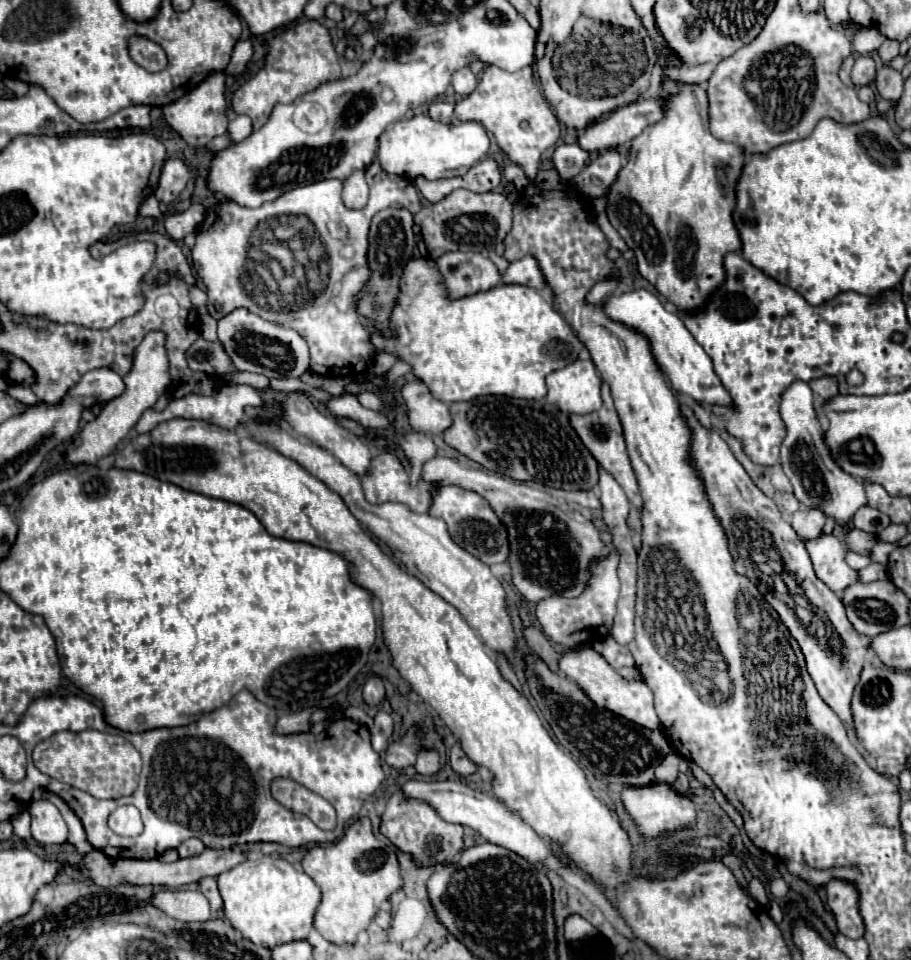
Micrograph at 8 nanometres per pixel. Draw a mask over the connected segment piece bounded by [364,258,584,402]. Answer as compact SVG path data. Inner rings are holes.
M412 258L402 268L400 292L390 314L390 326L396 330L396 336L382 336L380 330L366 320L364 326L370 332L370 344L376 352L396 354L398 360L412 364L414 376L428 386L436 400L442 402L472 400L486 394L540 400L548 392L544 378L552 370L560 370L574 362L584 348L566 320L554 310L554 306L540 290L532 290L520 284L498 284L486 292L476 292L464 298L450 298L436 260L428 258Z

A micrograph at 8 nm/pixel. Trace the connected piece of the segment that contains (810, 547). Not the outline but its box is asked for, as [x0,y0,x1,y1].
[806,534,858,594]

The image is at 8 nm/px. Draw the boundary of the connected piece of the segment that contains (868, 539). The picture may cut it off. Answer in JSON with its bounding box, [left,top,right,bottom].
[846,528,876,554]

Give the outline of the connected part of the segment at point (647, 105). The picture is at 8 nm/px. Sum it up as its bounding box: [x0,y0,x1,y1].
[576,98,664,152]

